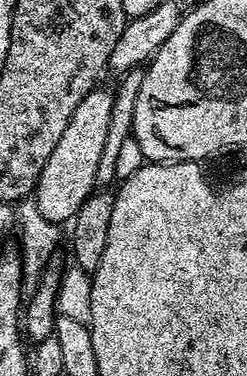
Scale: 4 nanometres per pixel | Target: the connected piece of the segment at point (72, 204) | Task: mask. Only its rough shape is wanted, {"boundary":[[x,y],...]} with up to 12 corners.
{"boundary":[[113,91],[74,108],[34,205],[67,223],[97,189]]}

